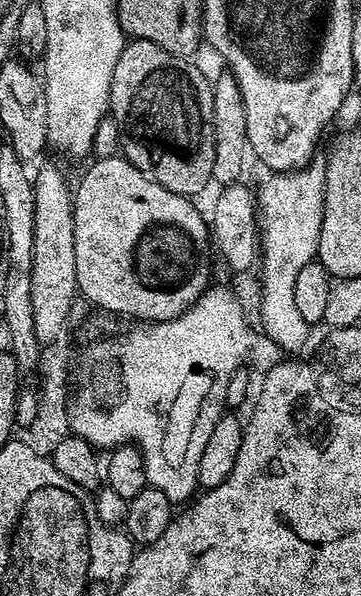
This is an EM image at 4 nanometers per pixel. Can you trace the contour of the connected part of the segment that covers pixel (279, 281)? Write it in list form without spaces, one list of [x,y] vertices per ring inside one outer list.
[[[313,159],[295,172],[277,172],[258,188],[258,227],[260,230],[260,324],[259,331],[269,336],[284,354],[300,354],[308,340],[310,325],[294,303],[294,282],[302,266],[318,256],[318,242],[324,217],[324,187],[327,163]]]

